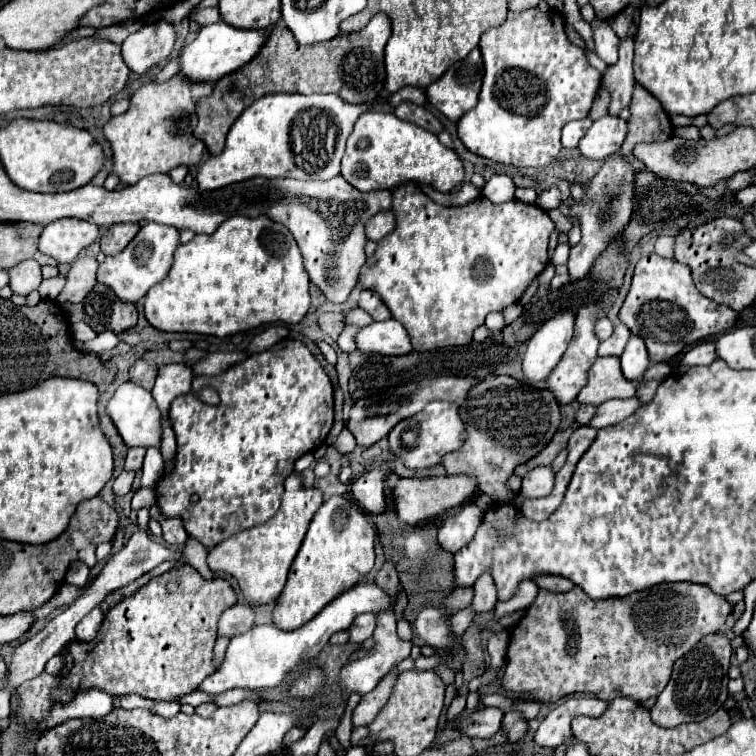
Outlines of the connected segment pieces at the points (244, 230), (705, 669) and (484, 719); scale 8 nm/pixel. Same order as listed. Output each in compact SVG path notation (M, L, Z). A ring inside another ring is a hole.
M263 214L257 218L231 216L213 234L195 236L189 244L181 244L175 250L171 272L145 296L145 318L163 332L195 332L225 338L271 322L299 324L309 306L309 278L291 232Z
M717 632L699 640L685 656L681 656L675 662L669 684L657 696L657 702L649 712L653 722L663 728L675 728L683 722L701 722L707 716L711 716L719 708L719 704L723 706L723 702L729 696L727 692L729 658L731 658L731 642L727 636Z
M477 708L469 716L461 718L455 728L469 738L491 738L499 732L503 712L499 708Z

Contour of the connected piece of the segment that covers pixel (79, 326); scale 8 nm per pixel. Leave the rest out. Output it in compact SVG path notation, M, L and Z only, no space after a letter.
M77 322L71 326L73 328L73 334L75 334L75 340L79 342L87 342L87 340L93 340L97 334L91 330L91 326L83 324L83 322Z

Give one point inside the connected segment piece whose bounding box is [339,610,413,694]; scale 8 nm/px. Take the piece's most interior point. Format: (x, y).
(362, 676)

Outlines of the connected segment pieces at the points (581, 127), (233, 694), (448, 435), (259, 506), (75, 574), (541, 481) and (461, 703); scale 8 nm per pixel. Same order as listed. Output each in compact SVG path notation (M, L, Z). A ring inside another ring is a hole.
M583 118L583 120L575 120L575 122L569 122L565 128L563 128L563 148L577 148L579 140L583 138L583 134L591 128L593 120L591 118Z
M229 690L229 692L223 692L223 694L219 694L219 696L213 696L213 704L217 704L217 706L231 706L231 704L241 702L243 698L257 698L257 702L261 700L259 692L247 692L247 690Z
M429 402L423 412L417 412L415 416L401 420L391 432L389 432L389 452L403 462L403 466L411 470L425 470L441 464L443 454L459 450L467 438L467 430L463 426L463 420L459 418L459 406L451 402Z
M285 338L285 340L277 342L275 346L271 346L271 350L253 354L253 356L249 356L247 360L243 360L243 362L231 366L229 370L225 370L225 372L219 374L219 376L197 376L197 378L193 380L191 392L189 392L187 396L175 398L175 402L173 402L171 408L169 408L169 412L171 412L171 424L173 424L175 438L177 438L177 454L175 454L175 458L173 458L173 468L171 468L171 472L165 474L165 476L161 476L159 482L157 482L157 486L155 486L157 506L159 506L161 514L167 516L167 518L181 518L183 528L185 528L185 532L187 532L191 538L199 540L205 548L213 548L213 546L217 546L219 542L227 540L229 536L233 536L233 534L237 534L237 532L241 532L241 530L247 530L247 528L253 528L253 526L257 526L257 524L267 522L267 520L279 510L281 494L283 494L283 482L285 482L285 478L293 472L295 462L297 462L303 454L307 454L307 452L311 452L311 450L317 450L317 448L325 442L325 438L327 438L327 434L329 434L329 430L331 430L331 426L333 426L333 386L331 386L329 376L327 376L325 370L321 368L321 364L319 364L319 362L315 360L315 356L307 350L307 346L305 346L303 342L299 342L299 340L289 340L289 338ZM203 386L213 386L213 388L219 392L219 396L221 396L219 406L207 406L207 404L203 404L203 402L195 396L195 392L201 390ZM195 494L197 494L197 502L193 504L193 502L191 502L191 496L195 496Z
M73 562L67 570L67 578L65 578L67 584L71 586L79 586L79 588L85 588L87 582L89 582L89 566L85 562Z
M539 466L539 468L527 472L527 474L523 476L521 490L519 490L519 494L515 496L513 504L521 506L523 500L527 500L527 498L543 498L543 496L551 494L551 490L553 490L553 480L555 480L555 474L553 474L551 466Z
M467 695L456 696L452 701L447 711L447 717L449 722L453 722L465 709Z

